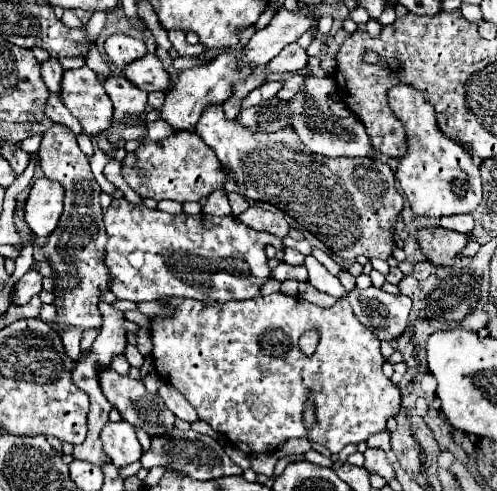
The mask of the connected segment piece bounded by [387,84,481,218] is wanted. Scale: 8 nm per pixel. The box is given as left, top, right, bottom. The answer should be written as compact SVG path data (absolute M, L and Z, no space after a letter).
M397 84L389 88L389 106L393 108L397 120L403 122L405 134L407 134L407 152L399 158L399 166L395 172L395 178L409 200L409 206L415 214L427 216L427 218L443 218L443 216L455 216L455 214L467 214L473 212L481 204L481 170L473 156L455 140L445 136L445 132L437 124L437 112L433 104L425 98L425 94L411 86L411 84Z

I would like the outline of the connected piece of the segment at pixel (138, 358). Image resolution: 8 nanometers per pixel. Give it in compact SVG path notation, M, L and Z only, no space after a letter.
M127 342L124 356L130 366L140 368L144 362L144 357L139 352L138 348Z

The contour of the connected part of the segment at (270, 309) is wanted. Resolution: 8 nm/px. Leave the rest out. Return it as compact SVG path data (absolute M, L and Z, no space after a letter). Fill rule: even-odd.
M269 294L257 296L257 300L213 306L197 304L197 300L189 298L163 298L159 302L169 306L173 314L151 318L149 322L157 372L189 400L201 420L215 432L227 436L235 448L249 456L275 452L289 438L301 436L325 446L331 454L337 454L347 444L363 442L371 434L383 430L387 418L399 412L399 390L381 372L381 342L353 316L349 302L345 300L339 300L331 308L319 308L299 296L287 294ZM309 330L319 332L319 344L313 356L301 354L297 346L299 336ZM307 390L313 392L317 406L317 422L311 432L303 428L301 420Z

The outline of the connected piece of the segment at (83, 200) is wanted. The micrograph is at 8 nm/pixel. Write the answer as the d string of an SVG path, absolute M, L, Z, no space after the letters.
M53 124L45 134L39 148L39 164L47 178L59 182L65 188L65 210L59 218L57 230L45 242L45 256L55 270L55 306L57 310L57 330L67 330L67 326L97 328L101 326L101 314L97 310L99 294L109 290L109 274L105 272L103 252L105 252L105 224L103 210L99 204L101 188L91 172L89 158L81 152L75 134L65 124Z

